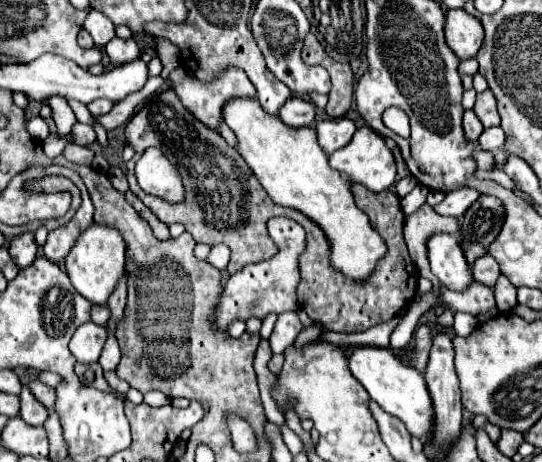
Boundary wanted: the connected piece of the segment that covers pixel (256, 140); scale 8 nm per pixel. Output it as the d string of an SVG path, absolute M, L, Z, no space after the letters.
M257 99L229 101L229 105L225 105L225 115L223 117L225 117L225 123L229 125L229 129L233 129L237 139L239 139L241 157L251 167L251 171L255 173L255 177L259 179L259 183L263 185L263 189L267 191L271 201L275 205L289 207L289 209L295 209L295 211L303 213L325 233L325 237L329 241L329 251L331 251L329 263L335 271L351 277L355 281L369 279L377 271L379 259L385 257L387 245L385 245L383 237L371 227L365 213L355 205L351 185L347 183L347 179L341 177L335 169L329 167L329 157L319 147L317 137L315 137L315 129L313 127L291 129L291 127L283 125L283 121L279 121L277 117L271 117L269 113L263 111Z

